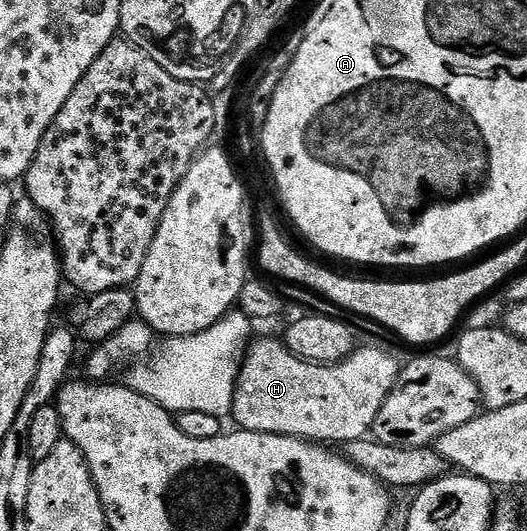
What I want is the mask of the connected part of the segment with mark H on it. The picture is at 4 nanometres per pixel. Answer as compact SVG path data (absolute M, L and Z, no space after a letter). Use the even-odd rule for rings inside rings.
M279 338L258 339L249 346L236 379L231 418L236 419L237 428L289 435L317 445L350 445L371 432L378 409L382 409L382 401L392 392L398 372L398 363L386 352L361 346L341 363L325 365L299 359Z

